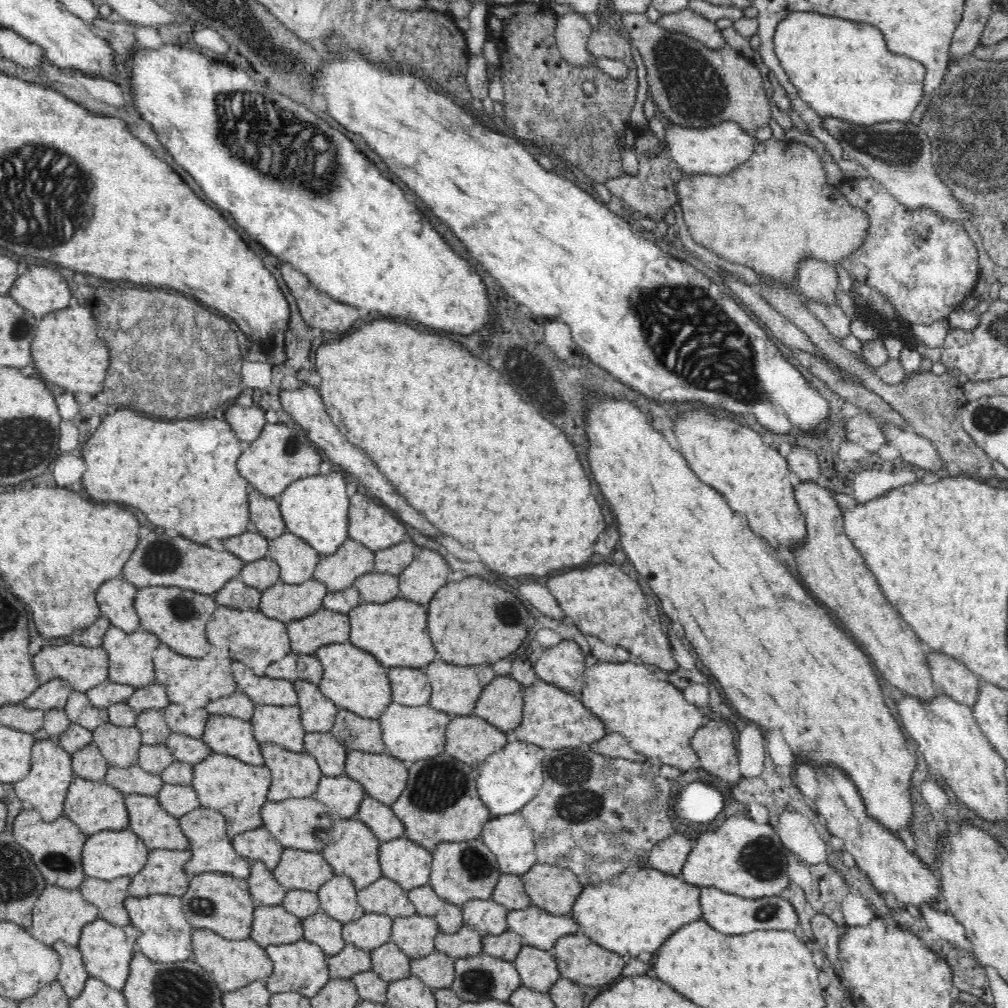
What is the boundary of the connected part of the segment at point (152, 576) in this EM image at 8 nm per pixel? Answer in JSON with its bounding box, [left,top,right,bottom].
[123,532,245,596]

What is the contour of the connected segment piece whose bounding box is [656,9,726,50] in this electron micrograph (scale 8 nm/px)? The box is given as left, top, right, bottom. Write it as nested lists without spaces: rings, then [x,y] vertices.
[[[689,9],[664,13],[656,23],[666,30],[688,35],[689,38],[698,40],[703,46],[711,50],[720,50],[726,44],[724,36],[715,22],[699,16]]]

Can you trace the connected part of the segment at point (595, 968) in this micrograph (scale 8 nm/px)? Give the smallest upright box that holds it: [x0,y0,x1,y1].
[552,933,626,987]

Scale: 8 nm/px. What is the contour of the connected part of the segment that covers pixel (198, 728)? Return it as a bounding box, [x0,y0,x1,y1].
[162,703,209,739]

